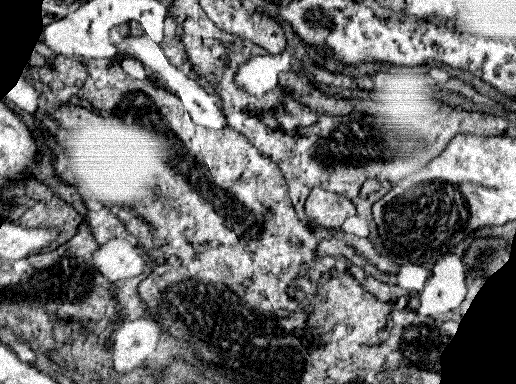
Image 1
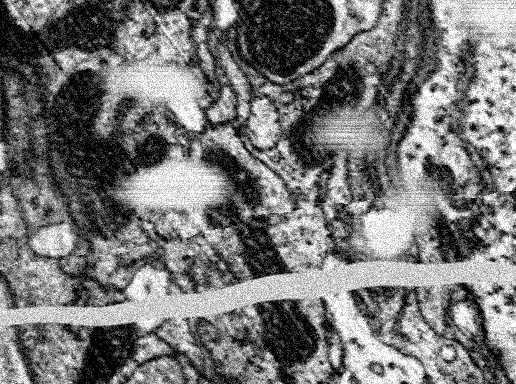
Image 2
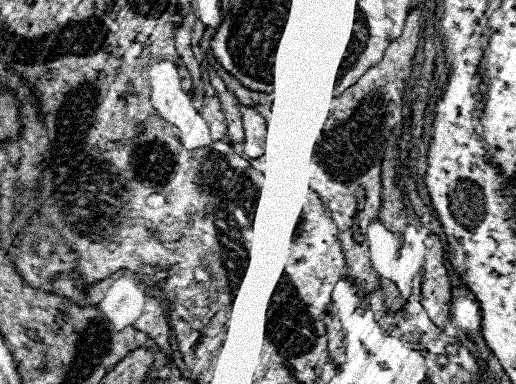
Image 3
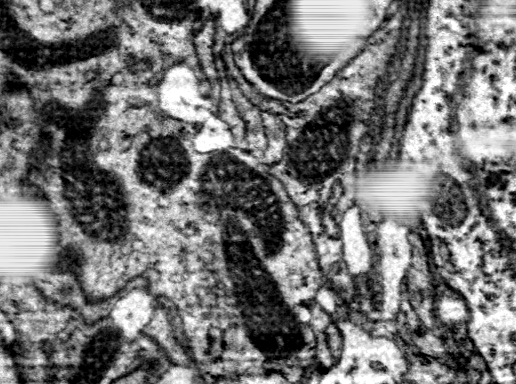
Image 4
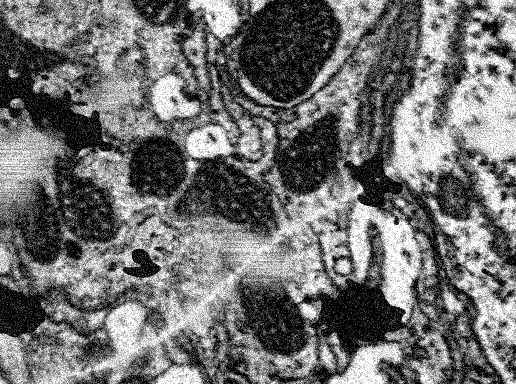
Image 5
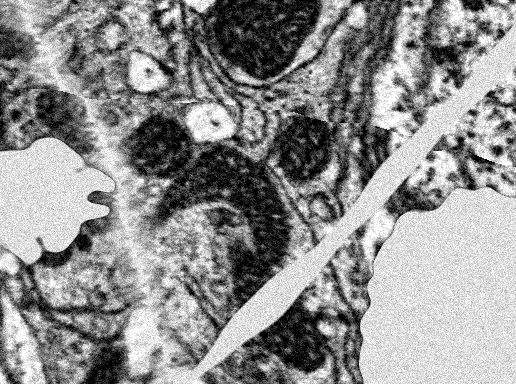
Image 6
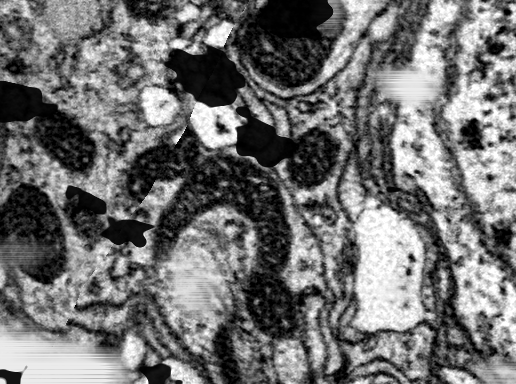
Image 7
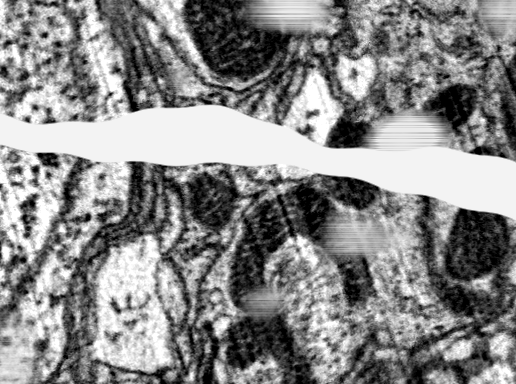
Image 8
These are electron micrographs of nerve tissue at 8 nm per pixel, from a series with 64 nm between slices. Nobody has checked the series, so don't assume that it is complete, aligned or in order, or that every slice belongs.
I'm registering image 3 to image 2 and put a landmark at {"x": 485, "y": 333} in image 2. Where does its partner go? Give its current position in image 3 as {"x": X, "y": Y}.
{"x": 487, "y": 329}

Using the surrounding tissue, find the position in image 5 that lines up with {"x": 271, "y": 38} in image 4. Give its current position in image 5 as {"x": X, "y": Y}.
{"x": 265, "y": 41}

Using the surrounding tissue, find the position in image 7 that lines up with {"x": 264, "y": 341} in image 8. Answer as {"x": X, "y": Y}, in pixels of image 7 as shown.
{"x": 255, "y": 308}

